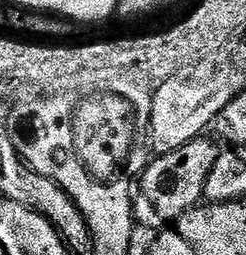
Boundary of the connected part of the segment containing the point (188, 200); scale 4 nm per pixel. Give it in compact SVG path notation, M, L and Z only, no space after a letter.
M201 136L174 148L174 152L156 154L149 161L144 173L138 179L134 190L132 211L136 214L137 223L151 232L160 232L179 222L180 217L195 206L201 205L206 180L210 177L210 168L218 160L221 147L216 146L215 137Z

